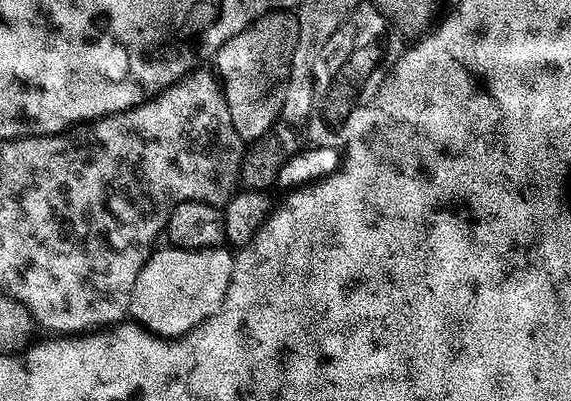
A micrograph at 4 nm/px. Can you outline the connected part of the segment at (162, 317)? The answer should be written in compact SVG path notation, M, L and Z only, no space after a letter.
M168 247L151 252L132 287L129 316L159 338L179 338L221 309L231 283L233 252L226 247L184 250Z

